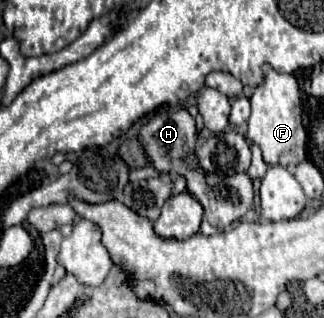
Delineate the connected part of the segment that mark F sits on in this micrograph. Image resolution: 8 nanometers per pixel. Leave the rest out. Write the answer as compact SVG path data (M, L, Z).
M269 64L261 66L263 82L255 86L249 102L251 102L251 116L249 116L249 138L251 142L259 144L263 152L263 160L271 164L283 164L285 168L293 168L307 158L305 142L307 132L303 128L302 93L293 74L279 74Z

